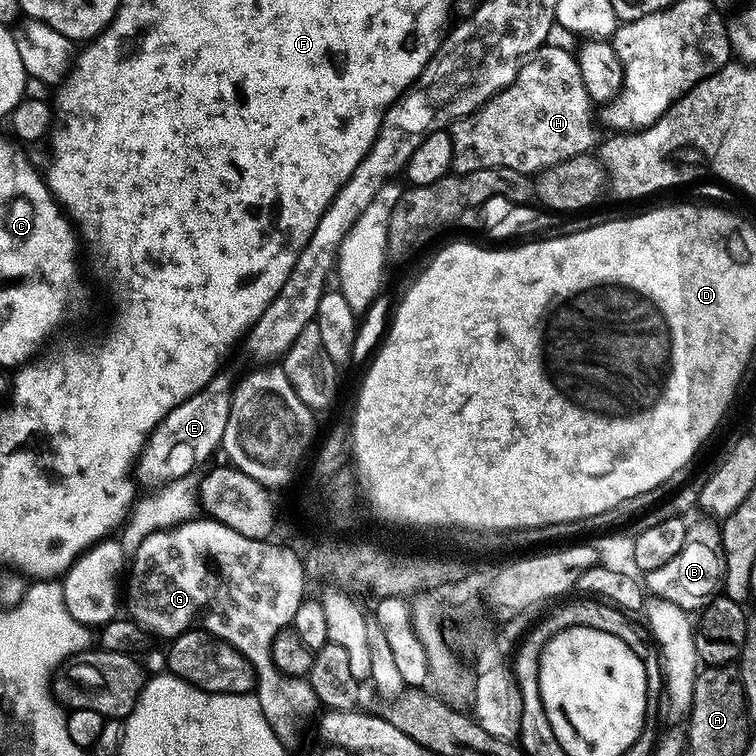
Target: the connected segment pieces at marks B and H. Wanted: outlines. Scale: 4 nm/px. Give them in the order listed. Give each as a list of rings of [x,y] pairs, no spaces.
[[[703,518],[695,524],[689,523],[686,542],[666,566],[643,573],[642,583],[649,597],[665,599],[689,614],[699,613],[709,600],[721,591],[724,582],[724,551],[720,524]]]
[[[551,44],[525,60],[514,82],[469,116],[451,124],[453,173],[505,168],[539,174],[558,162],[591,153],[597,147],[598,112],[590,94],[586,94],[582,70],[578,70],[571,51]]]

